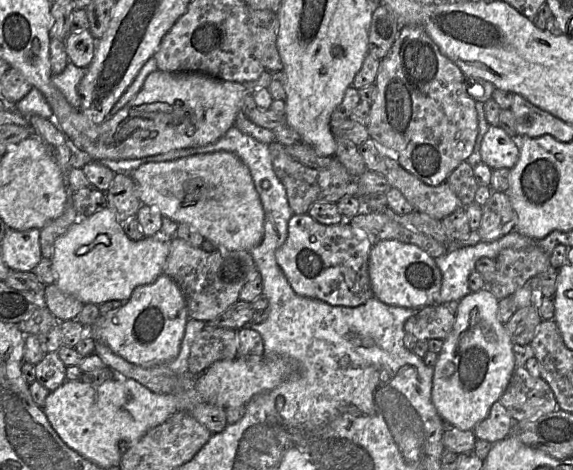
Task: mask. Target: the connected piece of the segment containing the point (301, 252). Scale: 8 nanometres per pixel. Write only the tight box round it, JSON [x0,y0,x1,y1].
[276,213,373,307]

